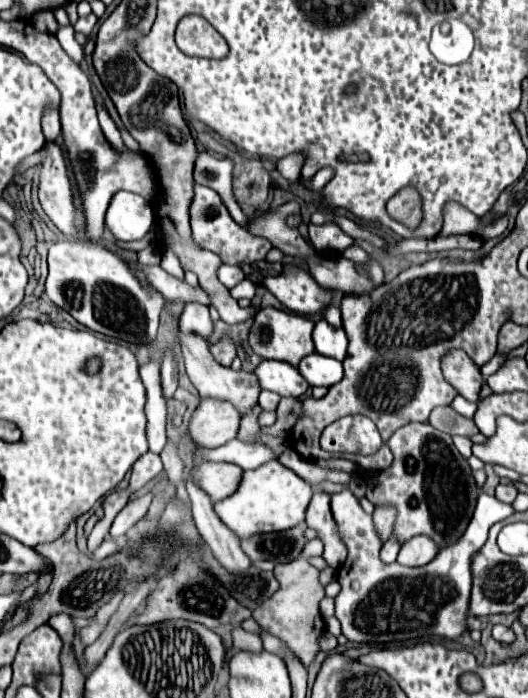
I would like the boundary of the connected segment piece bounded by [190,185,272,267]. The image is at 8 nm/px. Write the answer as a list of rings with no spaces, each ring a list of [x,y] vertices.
[[[196,185],[194,187],[194,201],[190,207],[190,223],[192,223],[192,241],[206,251],[216,253],[222,263],[226,265],[252,265],[256,261],[264,261],[267,253],[272,248],[270,242],[260,237],[250,237],[244,227],[240,227],[230,213],[226,211],[220,195],[210,187]]]

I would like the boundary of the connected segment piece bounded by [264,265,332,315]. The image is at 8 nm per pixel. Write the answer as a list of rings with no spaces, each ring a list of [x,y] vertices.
[[[284,265],[284,271],[276,277],[268,277],[264,285],[282,305],[304,315],[320,313],[324,305],[332,301],[326,289],[322,289],[307,271],[294,265]]]

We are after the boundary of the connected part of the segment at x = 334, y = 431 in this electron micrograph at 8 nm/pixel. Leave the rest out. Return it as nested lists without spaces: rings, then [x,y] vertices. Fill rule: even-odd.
[[[348,415],[330,423],[322,437],[320,445],[330,453],[360,453],[370,455],[380,449],[382,439],[376,425],[364,415]]]

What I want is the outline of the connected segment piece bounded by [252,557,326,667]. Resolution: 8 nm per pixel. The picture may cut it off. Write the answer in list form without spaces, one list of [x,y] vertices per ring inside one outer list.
[[[298,557],[290,563],[280,563],[274,567],[274,575],[280,583],[280,589],[264,601],[252,617],[258,621],[262,629],[282,639],[290,651],[302,661],[302,665],[310,667],[310,663],[320,653],[320,637],[326,631],[326,623],[320,615],[320,601],[324,599],[324,587],[320,583],[320,571],[312,567],[304,557]]]

